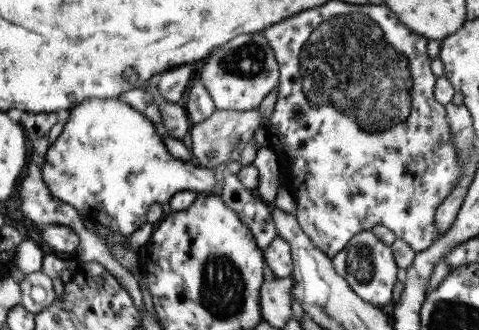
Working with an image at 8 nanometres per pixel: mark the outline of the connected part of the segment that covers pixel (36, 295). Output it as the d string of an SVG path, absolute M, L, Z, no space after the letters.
M32 272L19 282L21 302L29 312L37 314L52 305L57 298L52 278L44 272Z

